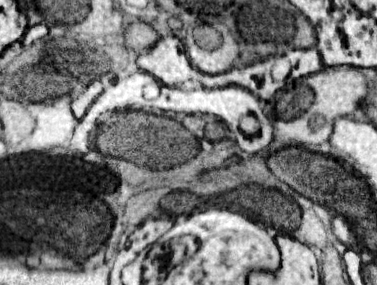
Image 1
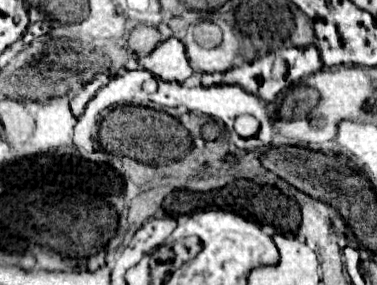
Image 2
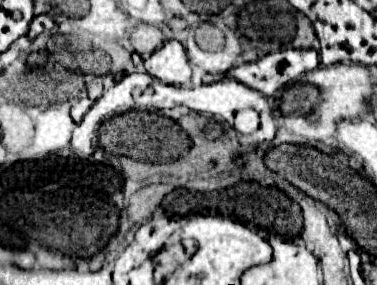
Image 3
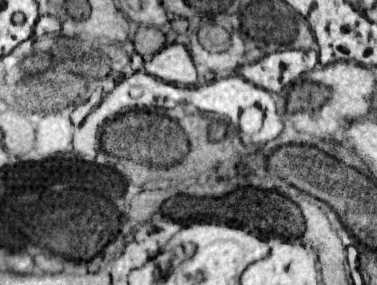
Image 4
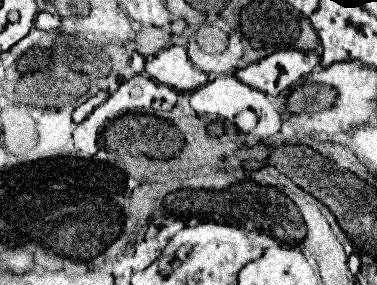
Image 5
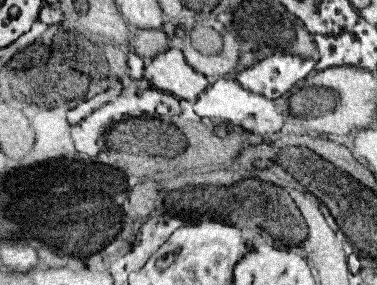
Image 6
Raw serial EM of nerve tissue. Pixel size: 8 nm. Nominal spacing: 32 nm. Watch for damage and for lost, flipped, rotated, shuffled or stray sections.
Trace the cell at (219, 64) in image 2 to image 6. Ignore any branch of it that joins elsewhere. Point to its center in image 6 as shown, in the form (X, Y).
(206, 65)

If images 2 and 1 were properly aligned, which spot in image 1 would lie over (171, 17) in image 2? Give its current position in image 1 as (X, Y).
(170, 16)

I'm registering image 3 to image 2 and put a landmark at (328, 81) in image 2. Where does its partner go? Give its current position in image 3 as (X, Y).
(324, 78)

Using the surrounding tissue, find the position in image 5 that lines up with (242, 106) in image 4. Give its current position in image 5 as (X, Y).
(236, 107)

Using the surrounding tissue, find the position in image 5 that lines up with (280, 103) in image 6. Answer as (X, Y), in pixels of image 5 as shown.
(282, 100)

